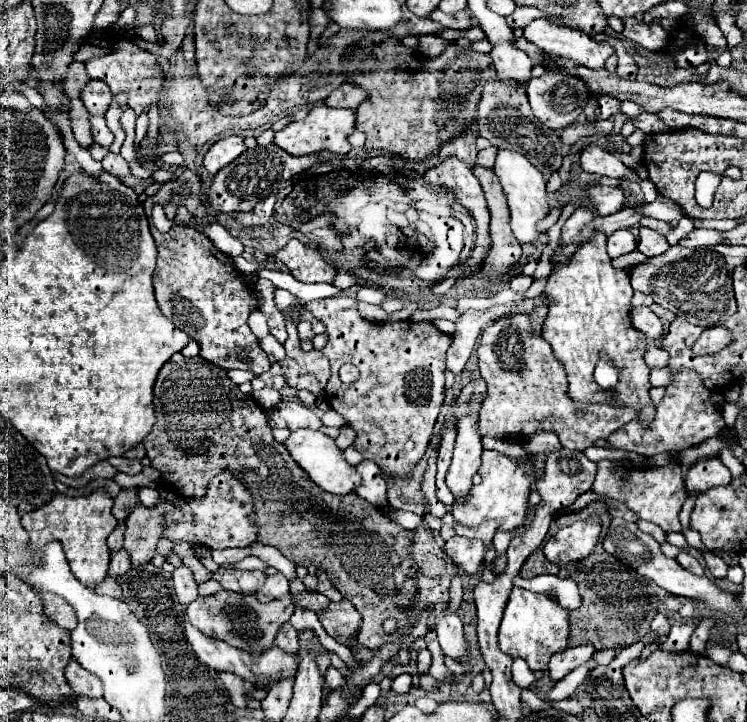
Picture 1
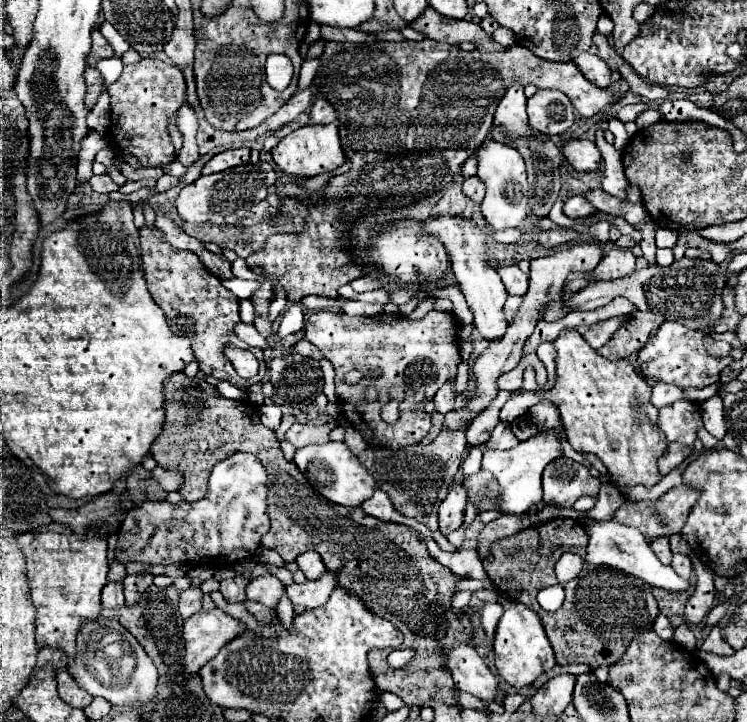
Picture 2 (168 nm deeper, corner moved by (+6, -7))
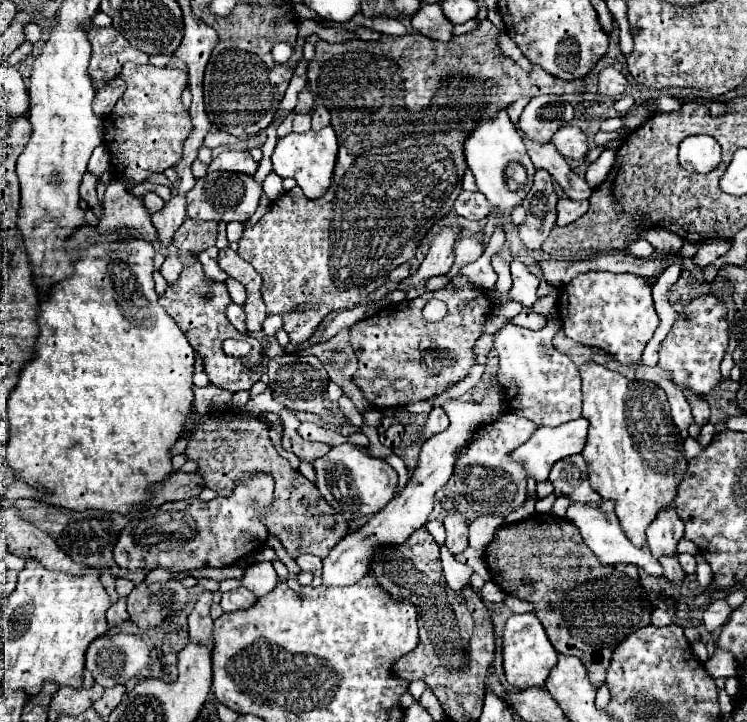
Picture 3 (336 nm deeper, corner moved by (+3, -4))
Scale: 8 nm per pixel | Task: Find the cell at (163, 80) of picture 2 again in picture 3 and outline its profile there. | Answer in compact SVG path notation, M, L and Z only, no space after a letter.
M126 63L122 67L120 77L126 81L126 93L118 99L112 113L104 119L104 145L110 151L110 161L120 177L130 179L130 187L148 177L148 173L162 173L168 167L174 167L182 157L182 143L190 133L188 111L182 107L180 95L188 85L188 75L180 67L154 67L154 65L138 65Z

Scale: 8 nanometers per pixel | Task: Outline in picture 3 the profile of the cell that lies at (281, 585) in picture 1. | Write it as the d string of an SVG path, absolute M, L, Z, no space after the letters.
M268 561L250 565L242 577L242 585L248 591L252 591L256 597L268 595L276 587L276 583L278 583L278 575L276 575L272 563L268 563Z

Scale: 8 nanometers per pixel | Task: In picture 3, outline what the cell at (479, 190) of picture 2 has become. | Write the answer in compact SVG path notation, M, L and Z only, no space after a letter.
M460 191L458 199L454 201L454 211L470 221L478 221L492 213L480 191Z

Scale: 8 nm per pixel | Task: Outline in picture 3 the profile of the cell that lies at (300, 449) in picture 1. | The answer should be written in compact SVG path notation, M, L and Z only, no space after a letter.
M350 443L336 445L324 457L316 459L312 465L316 471L318 491L332 507L336 507L336 511L344 515L344 519L356 521L362 515L378 511L394 497L394 487L398 481L396 471L386 461L362 453L356 445Z

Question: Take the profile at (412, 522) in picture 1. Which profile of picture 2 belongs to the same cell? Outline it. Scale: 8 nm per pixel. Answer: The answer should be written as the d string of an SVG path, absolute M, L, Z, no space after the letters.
M419 534L419 536L425 540L429 552L431 552L443 566L447 566L453 574L457 574L457 576L461 576L461 578L465 578L465 576L469 576L469 578L479 578L479 580L486 581L492 585L487 574L485 574L485 570L483 570L483 564L481 560L479 560L477 548L461 548L459 552L453 552L453 554L451 554L451 552L443 552L443 550L437 546L435 540L429 540L429 538L425 538L423 534Z

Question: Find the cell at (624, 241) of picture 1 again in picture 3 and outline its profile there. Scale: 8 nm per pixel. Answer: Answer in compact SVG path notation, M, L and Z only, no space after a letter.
M590 271L574 277L560 291L558 315L562 315L566 337L588 347L604 349L624 365L640 363L644 345L660 325L652 303L652 289L646 285L644 277L634 273Z

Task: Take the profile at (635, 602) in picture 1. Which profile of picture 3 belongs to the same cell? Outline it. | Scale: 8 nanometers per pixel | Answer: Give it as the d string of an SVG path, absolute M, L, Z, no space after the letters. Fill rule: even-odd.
M534 513L532 517L528 517L520 523L504 525L494 533L494 539L490 541L490 545L484 551L484 557L486 557L488 569L490 569L490 577L496 581L496 585L506 595L512 595L516 599L522 599L522 601L528 601L534 605L534 613L540 619L540 623L544 625L554 649L558 653L572 653L572 657L578 657L586 665L588 675L590 675L592 683L596 683L596 687L600 687L600 683L606 681L606 669L610 665L614 649L630 633L650 625L650 615L654 611L654 605L650 603L650 599L646 597L646 593L640 585L638 567L622 565L622 563L620 565L600 565L596 555L588 549L588 545L580 537L578 527L564 517L556 517L554 513L546 513L546 515ZM572 563L580 565L578 573L572 573L568 569L568 567L572 567ZM524 579L528 579L530 583L526 585Z

